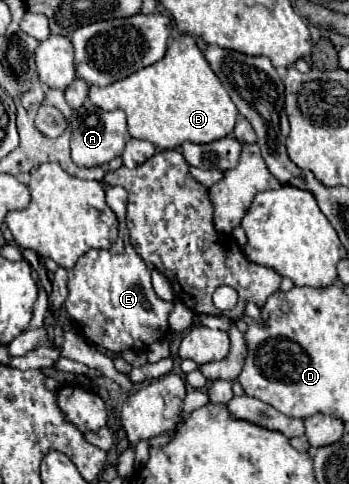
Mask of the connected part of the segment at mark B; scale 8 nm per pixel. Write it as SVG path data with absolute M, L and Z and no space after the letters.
M191 35L173 39L159 63L143 67L107 87L91 87L89 99L105 111L123 109L127 113L129 135L151 141L161 149L175 149L183 141L211 143L223 139L233 133L237 121L237 107Z

